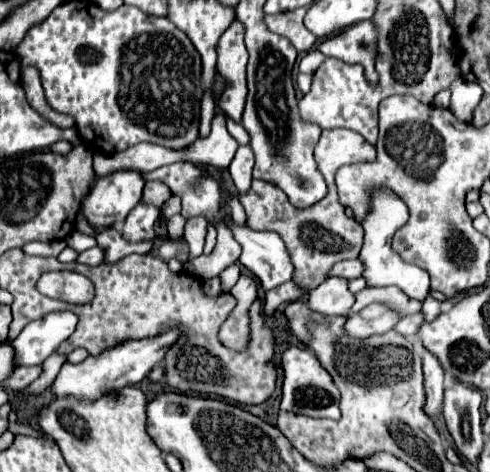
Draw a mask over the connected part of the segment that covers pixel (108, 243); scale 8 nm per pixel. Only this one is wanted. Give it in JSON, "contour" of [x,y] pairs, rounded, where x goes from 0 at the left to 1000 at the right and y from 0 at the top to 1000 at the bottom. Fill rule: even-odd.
{"contour":[[[206,487],[198,500],[198,521],[214,534],[214,555],[239,555],[263,538],[304,538],[312,513],[259,513],[243,487]]]}

